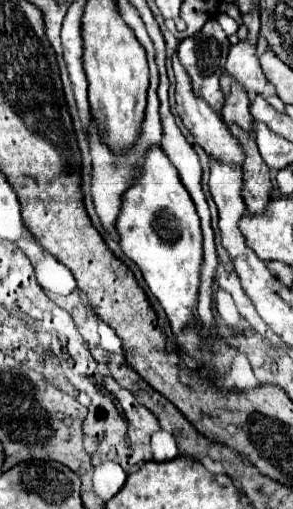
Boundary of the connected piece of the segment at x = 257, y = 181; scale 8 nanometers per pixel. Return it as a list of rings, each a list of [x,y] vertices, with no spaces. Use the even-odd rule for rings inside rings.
[[[229,125],[229,131],[233,137],[239,141],[239,145],[245,151],[245,161],[243,161],[243,175],[245,175],[245,187],[243,187],[243,201],[247,205],[247,211],[253,215],[259,215],[269,199],[271,199],[271,177],[269,177],[269,167],[261,159],[255,139],[251,133],[241,131],[241,127]]]

